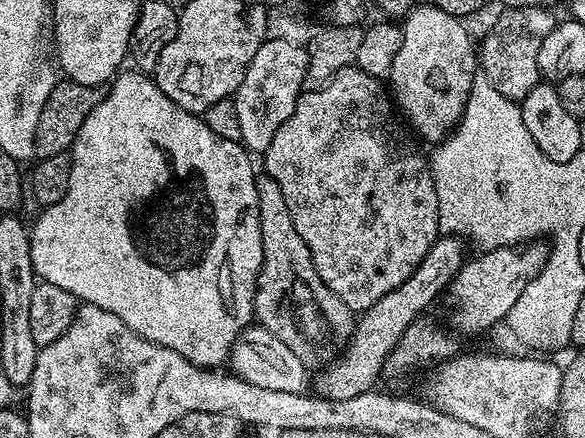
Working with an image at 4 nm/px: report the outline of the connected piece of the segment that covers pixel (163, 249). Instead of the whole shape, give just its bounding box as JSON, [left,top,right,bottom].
[29,68,263,367]

